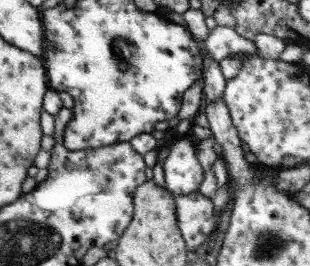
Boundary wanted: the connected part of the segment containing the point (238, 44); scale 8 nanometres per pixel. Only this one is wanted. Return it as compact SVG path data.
M225 25L211 29L204 41L203 59L210 57L216 61L224 60L238 52L257 54L258 48L254 42L242 38L234 29Z

